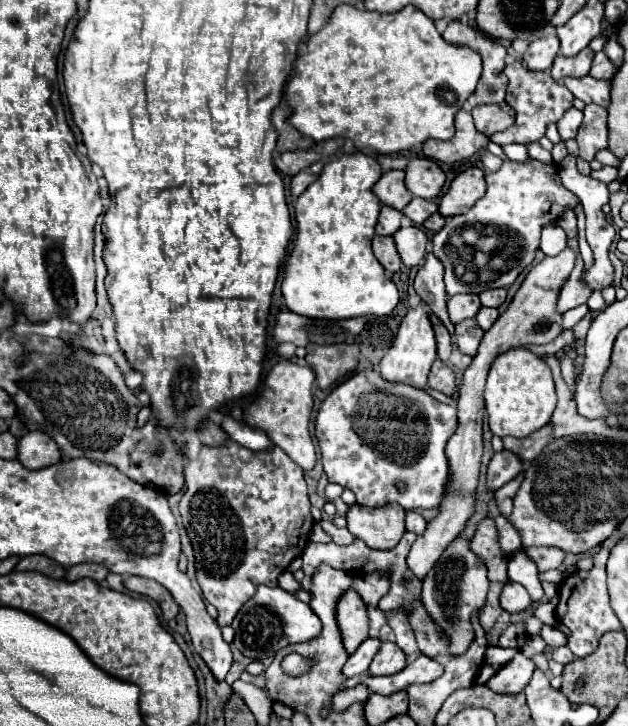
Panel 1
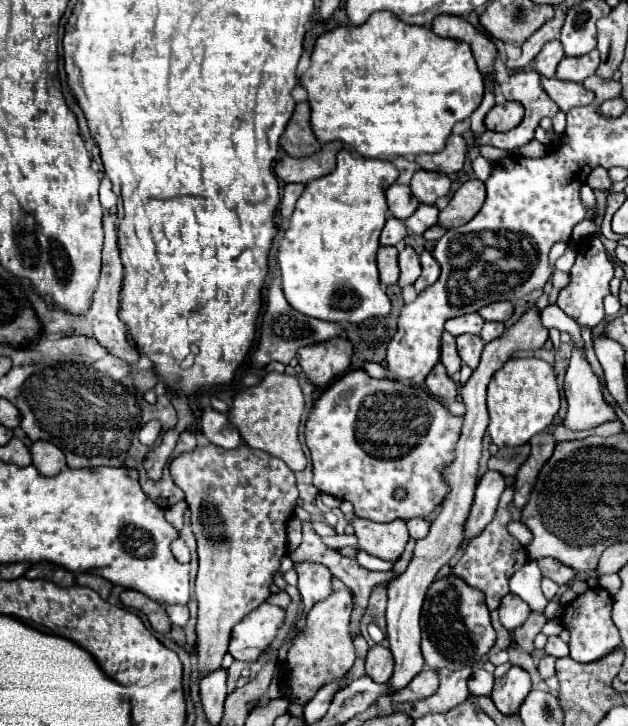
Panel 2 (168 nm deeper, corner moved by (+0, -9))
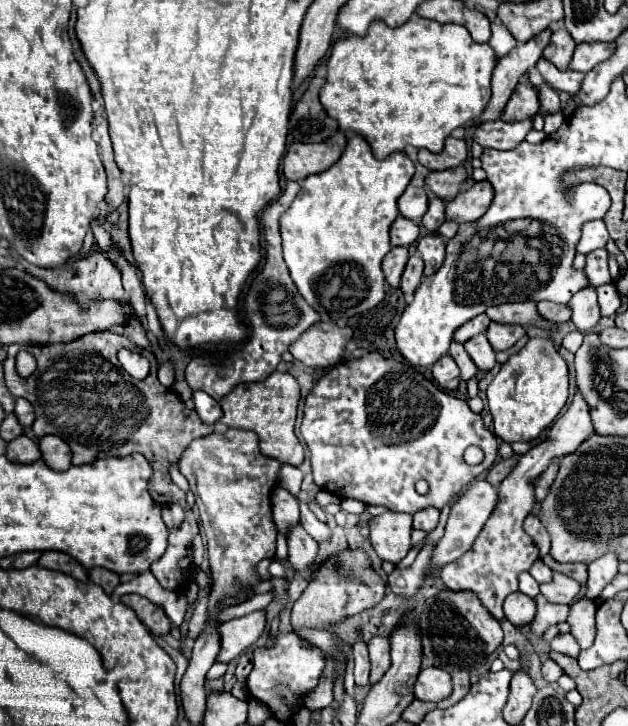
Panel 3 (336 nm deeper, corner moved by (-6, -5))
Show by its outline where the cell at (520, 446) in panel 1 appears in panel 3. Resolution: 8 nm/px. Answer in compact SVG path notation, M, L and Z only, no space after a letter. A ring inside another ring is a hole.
M513 454L511 458L507 458L507 460L499 460L491 470L489 470L489 474L487 474L487 480L493 484L493 486L497 486L513 468L515 468L515 464L517 464L517 460L519 460L519 456L517 454Z

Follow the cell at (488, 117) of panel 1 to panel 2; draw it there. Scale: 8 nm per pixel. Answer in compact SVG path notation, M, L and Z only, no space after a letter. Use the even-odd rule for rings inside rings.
M499 102L485 116L487 130L507 132L515 128L523 118L523 106L519 102Z

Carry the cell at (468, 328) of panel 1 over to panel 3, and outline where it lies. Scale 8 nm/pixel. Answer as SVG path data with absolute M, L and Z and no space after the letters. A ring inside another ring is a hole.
M479 334L479 336L471 338L465 344L465 350L471 356L471 360L477 364L479 370L489 372L495 366L495 350L491 348L489 340L485 338L485 334Z

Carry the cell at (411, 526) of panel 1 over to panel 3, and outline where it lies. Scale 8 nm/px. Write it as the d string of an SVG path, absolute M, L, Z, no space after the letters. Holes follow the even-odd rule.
M433 506L423 508L413 514L413 528L425 530L425 532L431 532L437 526L437 522L439 522L439 510Z

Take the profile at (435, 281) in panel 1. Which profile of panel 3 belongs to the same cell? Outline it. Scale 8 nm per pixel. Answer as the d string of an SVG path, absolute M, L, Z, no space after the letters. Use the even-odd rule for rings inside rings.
M429 234L419 240L417 250L425 262L425 274L431 276L437 272L445 260L445 240L441 234Z

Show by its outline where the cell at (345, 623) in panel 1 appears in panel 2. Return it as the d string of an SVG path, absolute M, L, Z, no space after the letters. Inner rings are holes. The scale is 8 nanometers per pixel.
M339 590L333 592L329 598L317 602L313 610L307 614L307 626L301 636L297 636L295 644L289 650L287 664L289 664L289 700L297 704L309 702L313 694L333 678L345 676L353 662L355 662L355 644L349 630L353 612L353 598L351 592Z

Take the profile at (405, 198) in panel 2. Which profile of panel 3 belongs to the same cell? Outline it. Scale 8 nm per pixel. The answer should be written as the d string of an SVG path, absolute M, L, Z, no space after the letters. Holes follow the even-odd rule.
M407 186L407 190L399 198L399 212L409 220L421 220L423 214L427 212L427 204L429 204L429 198L425 188Z

